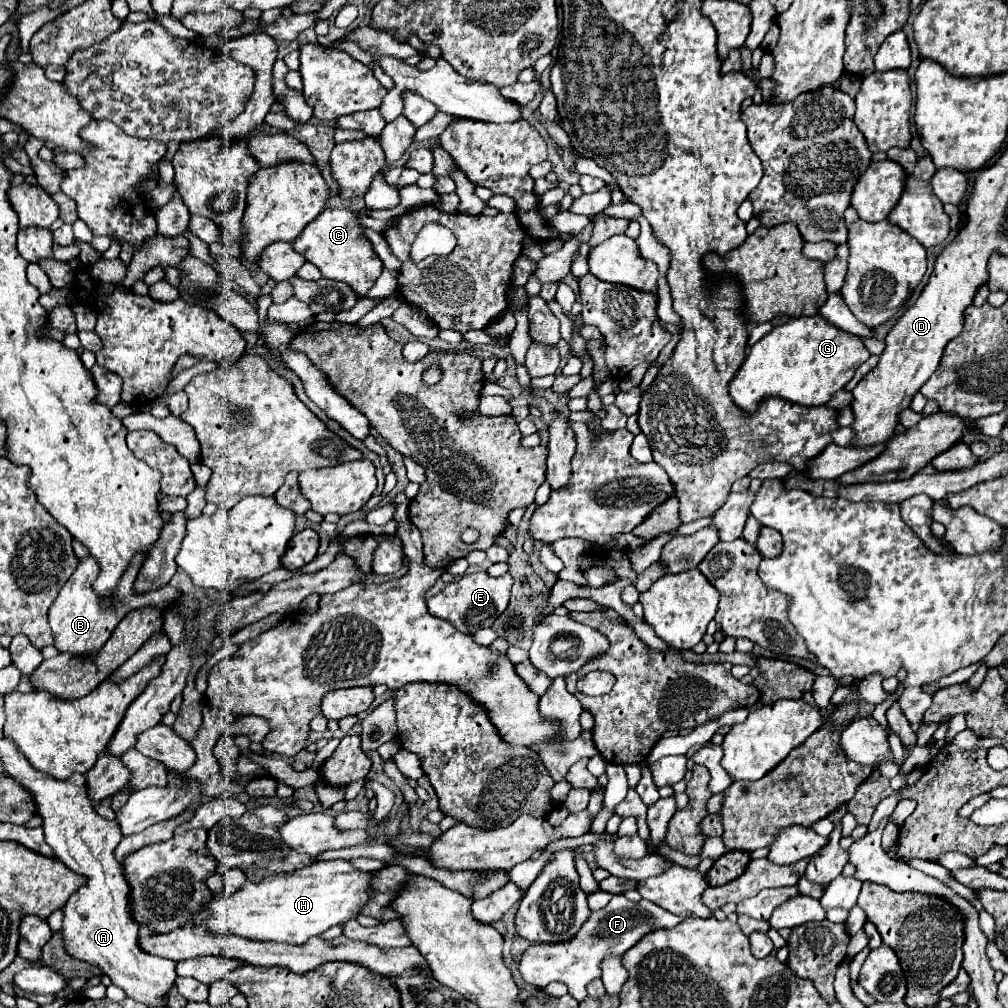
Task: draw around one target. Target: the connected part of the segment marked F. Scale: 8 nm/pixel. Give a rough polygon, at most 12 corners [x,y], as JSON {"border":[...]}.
{"border":[[616,894],[568,944],[530,944],[518,970],[578,1002],[608,952],[682,922],[654,902]]}

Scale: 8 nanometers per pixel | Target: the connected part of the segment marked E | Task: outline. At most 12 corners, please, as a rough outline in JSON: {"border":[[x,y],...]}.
{"border":[[464,574],[426,600],[464,634],[506,610],[510,574]]}

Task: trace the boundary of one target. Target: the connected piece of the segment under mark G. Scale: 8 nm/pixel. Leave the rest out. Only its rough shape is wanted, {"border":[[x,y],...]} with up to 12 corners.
{"border":[[820,314],[776,326],[730,396],[826,404],[870,358]]}

